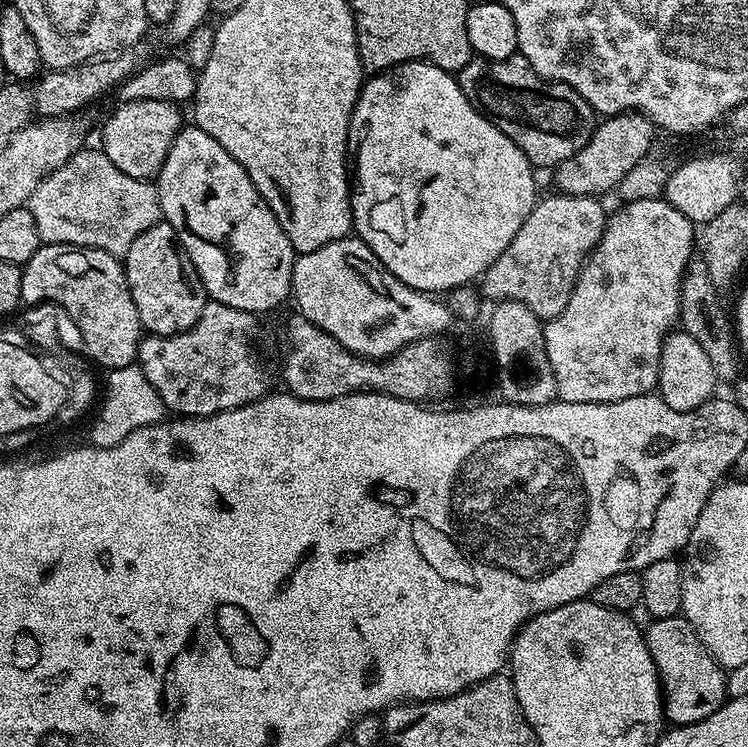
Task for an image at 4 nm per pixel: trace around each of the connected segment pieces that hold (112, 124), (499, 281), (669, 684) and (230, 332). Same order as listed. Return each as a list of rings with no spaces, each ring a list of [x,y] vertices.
[[[126,100],[117,105],[104,124],[102,151],[106,158],[110,158],[122,174],[130,174],[130,178],[151,181],[159,177],[160,167],[166,162],[166,154],[182,127],[181,109],[157,100]]]
[[[551,195],[545,200],[544,197],[537,199],[536,205],[530,210],[530,218],[526,218],[526,222],[522,222],[522,230],[514,234],[514,242],[510,242],[510,246],[502,250],[502,254],[478,281],[478,291],[485,301],[517,300],[530,306],[530,310],[534,310],[534,314],[544,322],[553,320],[555,316],[562,314],[562,310],[566,310],[566,302],[580,277],[580,269],[602,238],[606,223],[606,211],[604,212],[597,197]]]
[[[683,614],[652,620],[644,632],[644,641],[654,658],[656,672],[660,675],[660,690],[664,698],[664,714],[672,726],[693,724],[710,718],[728,696],[725,669],[702,646],[694,626]]]
[[[209,299],[198,322],[194,322],[190,330],[173,336],[148,334],[141,339],[138,367],[146,374],[150,386],[158,390],[158,398],[162,398],[169,413],[186,410],[186,416],[213,416],[219,412],[234,410],[238,406],[246,406],[269,395],[268,368],[256,349],[256,320],[257,317],[251,312],[243,312],[234,306]]]

